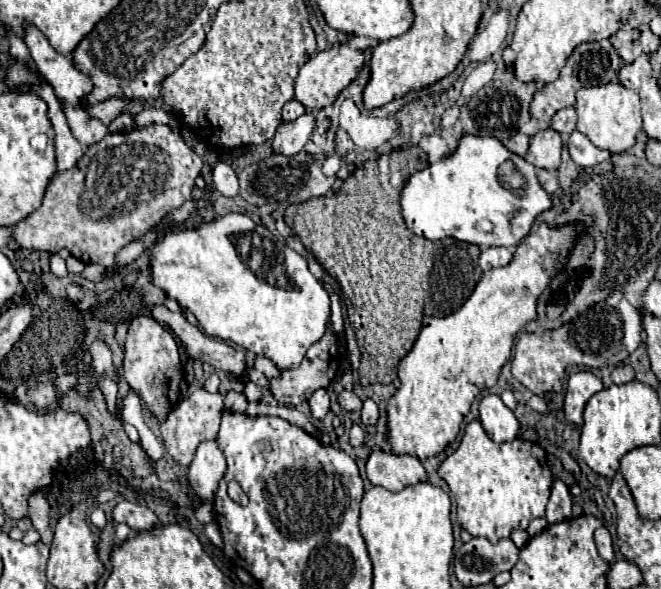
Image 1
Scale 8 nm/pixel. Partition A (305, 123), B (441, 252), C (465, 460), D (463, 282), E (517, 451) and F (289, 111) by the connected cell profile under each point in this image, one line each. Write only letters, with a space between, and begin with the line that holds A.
A
B D
C E
F

